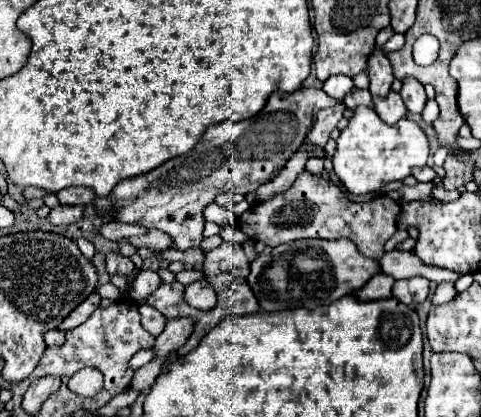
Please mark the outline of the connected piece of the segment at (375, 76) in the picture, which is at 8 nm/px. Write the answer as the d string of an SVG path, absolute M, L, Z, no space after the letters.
M376 47L372 57L368 59L368 73L370 73L370 93L374 97L386 97L390 93L390 85L394 81L392 65L384 57L384 51Z

